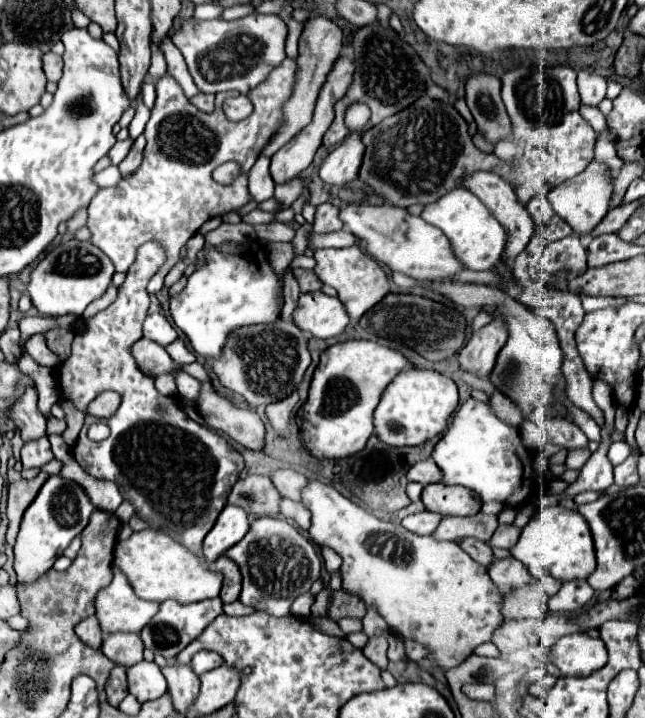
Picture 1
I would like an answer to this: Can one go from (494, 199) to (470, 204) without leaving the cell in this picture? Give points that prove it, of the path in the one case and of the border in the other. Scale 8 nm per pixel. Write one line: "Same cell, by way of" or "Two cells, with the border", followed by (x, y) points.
Two cells, with the border (459, 185), (480, 197), (481, 201), (485, 202), (485, 205), (504, 225)

